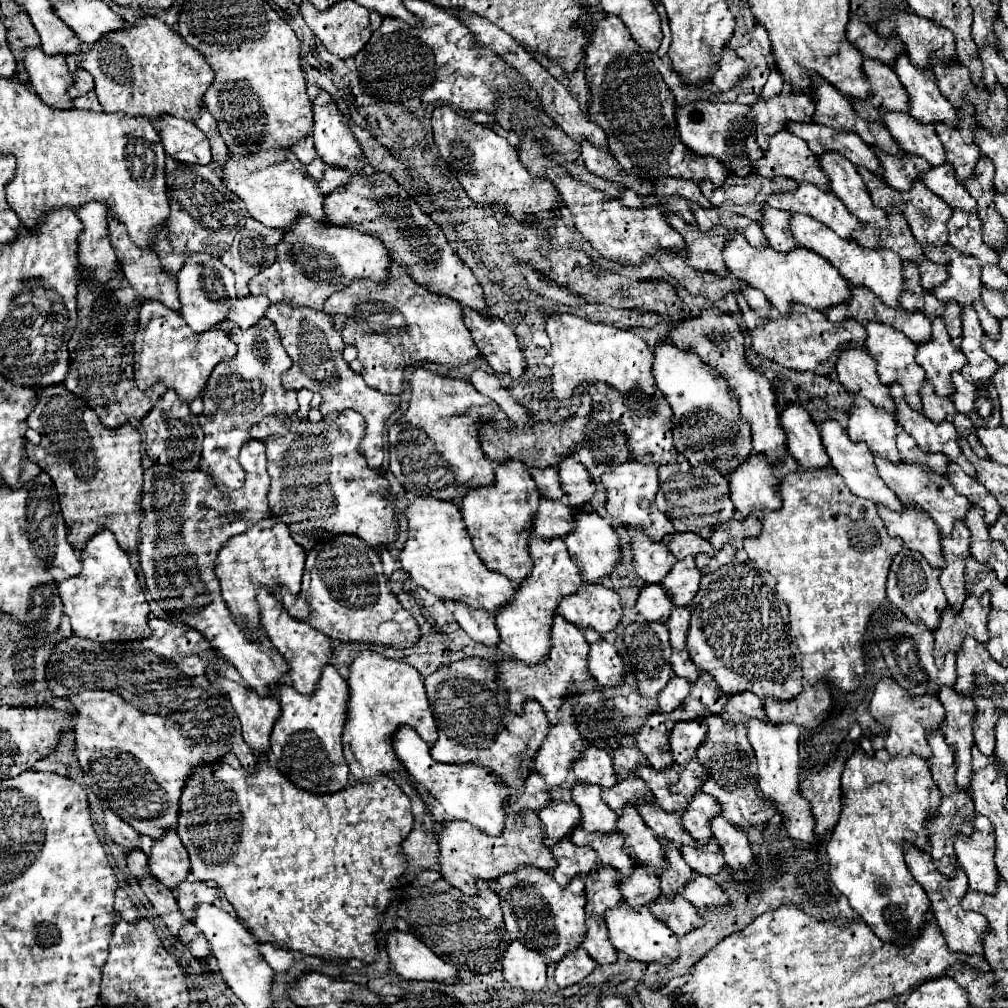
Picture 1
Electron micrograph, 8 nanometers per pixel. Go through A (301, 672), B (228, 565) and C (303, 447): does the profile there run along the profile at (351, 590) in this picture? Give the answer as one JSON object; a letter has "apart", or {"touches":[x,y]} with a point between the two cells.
{"A":{"touches":[302,620]},"B":{"touches":[300,584]},"C":{"touches":[353,536]}}

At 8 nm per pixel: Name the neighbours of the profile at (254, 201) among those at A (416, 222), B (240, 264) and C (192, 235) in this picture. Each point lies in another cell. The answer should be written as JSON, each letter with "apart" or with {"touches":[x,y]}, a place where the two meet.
{"A":{"touches":[323,209]},"B":{"touches":[267,226]},"C":{"touches":[237,196]}}

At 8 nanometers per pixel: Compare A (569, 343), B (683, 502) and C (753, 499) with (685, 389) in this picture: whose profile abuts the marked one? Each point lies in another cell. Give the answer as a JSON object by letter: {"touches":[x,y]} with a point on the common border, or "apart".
{"A":{"touches":[652,372]},"B":{"touches":[704,464]},"C":{"touches":[741,463]}}

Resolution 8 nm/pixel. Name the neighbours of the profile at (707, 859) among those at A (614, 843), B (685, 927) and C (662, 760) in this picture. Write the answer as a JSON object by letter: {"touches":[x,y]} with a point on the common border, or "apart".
{"A":"apart","B":"apart","C":"apart"}

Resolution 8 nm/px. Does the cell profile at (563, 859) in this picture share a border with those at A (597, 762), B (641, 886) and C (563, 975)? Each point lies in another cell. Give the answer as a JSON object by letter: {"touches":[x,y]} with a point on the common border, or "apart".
{"A":"apart","B":"apart","C":"apart"}

